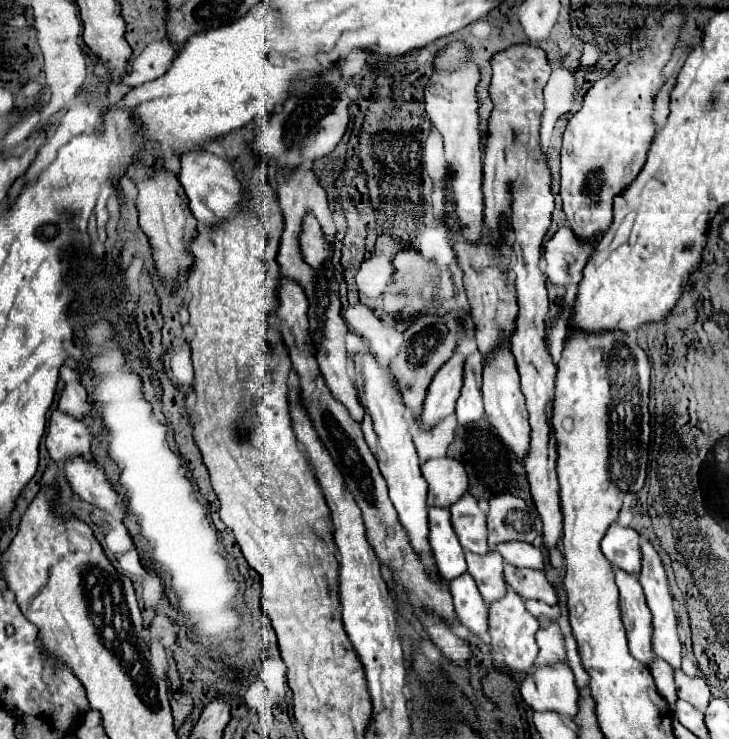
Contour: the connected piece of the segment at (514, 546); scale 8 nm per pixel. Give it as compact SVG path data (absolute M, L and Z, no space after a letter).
M503 542L495 550L501 552L503 560L513 566L537 568L537 570L543 570L543 566L545 566L543 552L527 542Z

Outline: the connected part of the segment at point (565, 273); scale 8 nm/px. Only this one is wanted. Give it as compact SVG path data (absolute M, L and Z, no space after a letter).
M561 228L547 244L545 244L545 276L555 286L579 284L581 270L587 264L591 250L583 248L575 234L569 228Z

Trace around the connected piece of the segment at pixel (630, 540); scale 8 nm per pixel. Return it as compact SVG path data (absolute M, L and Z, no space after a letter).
M611 524L605 538L601 540L601 550L613 568L619 568L631 576L639 576L641 550L639 550L639 534L635 530Z

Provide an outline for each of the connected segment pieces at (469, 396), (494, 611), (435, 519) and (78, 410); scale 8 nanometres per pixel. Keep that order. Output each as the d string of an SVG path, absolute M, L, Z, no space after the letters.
M479 350L467 356L465 360L465 384L461 390L461 396L457 400L457 420L459 424L467 426L485 416L483 400L481 400L481 378L483 378L483 358L479 356Z
M507 590L507 594L501 600L495 600L489 606L489 634L491 634L491 648L495 652L501 652L505 658L507 668L517 672L529 672L537 658L537 642L535 632L539 628L537 618L533 618L527 608L523 606L523 600L515 590Z
M429 508L429 532L431 548L435 548L435 560L439 560L439 572L445 580L453 580L467 572L465 554L457 540L457 534L449 520L449 510Z
M67 384L59 396L57 408L69 416L75 416L77 420L91 418L91 402L87 400L87 392L81 384Z

